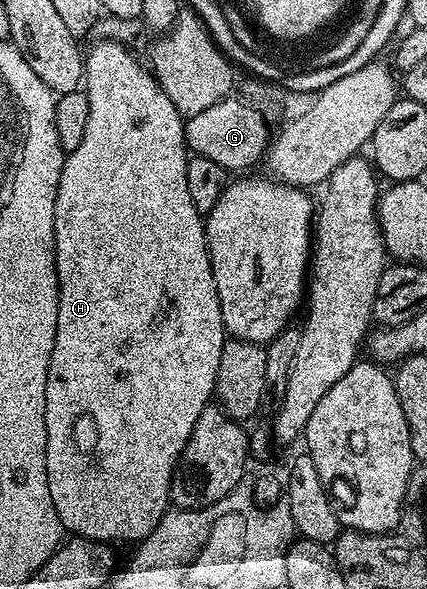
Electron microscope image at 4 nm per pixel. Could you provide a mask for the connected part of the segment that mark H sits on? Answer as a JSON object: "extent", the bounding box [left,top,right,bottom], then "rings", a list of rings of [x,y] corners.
{"extent":[44,42,226,545],"rings":[[[96,42],[100,43],[93,45],[92,52],[87,52],[84,61],[83,86],[88,92],[88,100],[90,101],[90,117],[86,117],[86,133],[81,137],[79,145],[64,156],[62,177],[58,181],[58,193],[54,201],[56,276],[58,277],[58,289],[60,292],[58,293],[58,329],[54,337],[54,349],[50,357],[48,376],[46,377],[46,393],[44,394],[44,407],[46,409],[46,473],[48,474],[48,484],[50,485],[50,501],[54,501],[54,509],[58,513],[60,523],[64,527],[65,532],[82,539],[95,539],[97,543],[107,543],[109,545],[132,543],[131,545],[136,545],[155,529],[164,512],[169,510],[170,496],[172,494],[172,475],[176,472],[176,465],[180,462],[180,456],[184,453],[184,446],[188,443],[188,438],[192,436],[194,421],[198,421],[202,409],[209,406],[214,399],[218,365],[222,357],[222,345],[226,342],[226,332],[224,322],[222,321],[222,305],[218,305],[218,289],[214,285],[214,273],[210,265],[210,257],[208,256],[204,219],[198,213],[198,209],[194,209],[194,201],[190,201],[190,192],[186,186],[186,165],[190,158],[190,150],[184,141],[185,120],[182,118],[179,109],[170,101],[170,97],[166,97],[166,93],[160,88],[160,82],[156,80],[156,76],[152,74],[151,70],[143,62],[140,64],[124,48],[127,46],[123,42]]]}

